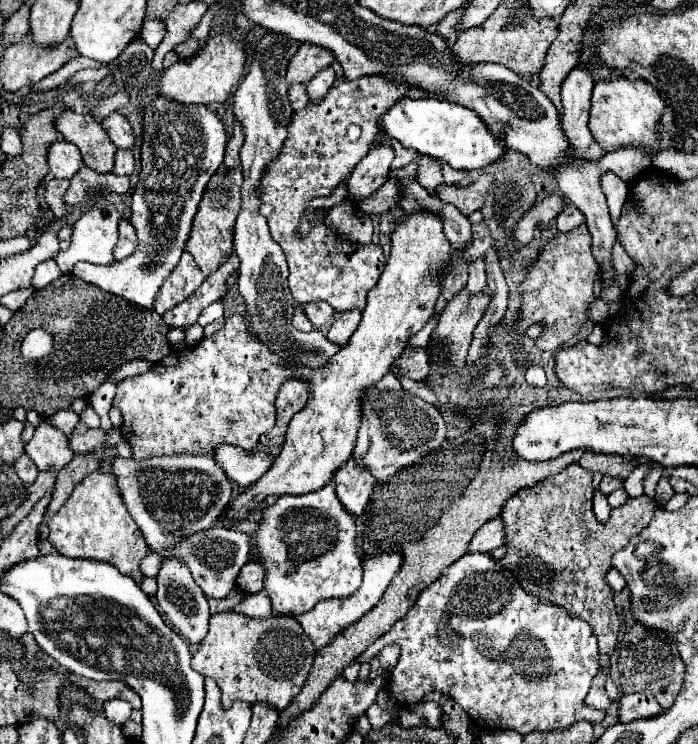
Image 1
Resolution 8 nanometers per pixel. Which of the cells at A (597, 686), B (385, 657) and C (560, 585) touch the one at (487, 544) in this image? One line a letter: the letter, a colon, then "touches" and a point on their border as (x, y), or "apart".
A: apart
B: apart
C: touches (503, 527)

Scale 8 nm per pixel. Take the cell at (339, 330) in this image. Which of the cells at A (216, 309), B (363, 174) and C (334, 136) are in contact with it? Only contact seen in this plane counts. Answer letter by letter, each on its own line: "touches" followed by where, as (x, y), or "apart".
A: apart
B: apart
C: touches (349, 309)

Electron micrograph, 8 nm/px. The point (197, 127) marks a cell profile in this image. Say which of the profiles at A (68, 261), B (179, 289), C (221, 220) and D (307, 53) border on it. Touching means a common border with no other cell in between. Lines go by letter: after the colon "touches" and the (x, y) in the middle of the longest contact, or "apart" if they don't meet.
A: touches (90, 263)
B: touches (164, 279)
C: touches (203, 191)
D: apart

